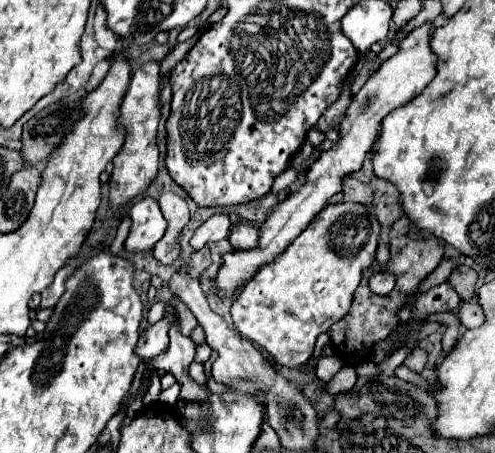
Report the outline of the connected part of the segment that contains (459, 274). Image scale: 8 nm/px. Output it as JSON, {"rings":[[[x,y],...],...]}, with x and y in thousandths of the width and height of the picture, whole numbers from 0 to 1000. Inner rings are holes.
{"rings":[[[931,583],[907,609],[907,627],[919,636],[919,645],[935,662],[952,662],[960,649],[960,631],[964,631],[964,600],[956,592],[947,592],[943,583]]]}

